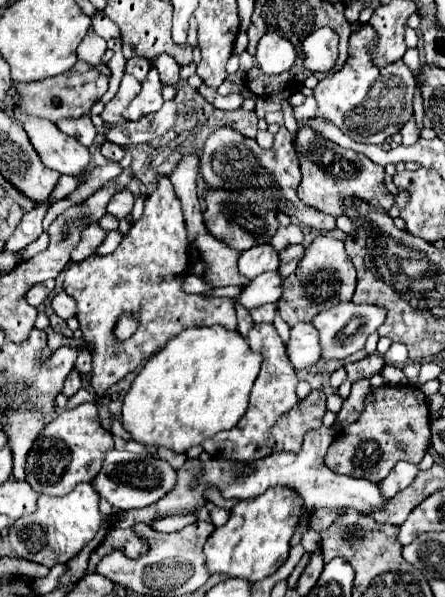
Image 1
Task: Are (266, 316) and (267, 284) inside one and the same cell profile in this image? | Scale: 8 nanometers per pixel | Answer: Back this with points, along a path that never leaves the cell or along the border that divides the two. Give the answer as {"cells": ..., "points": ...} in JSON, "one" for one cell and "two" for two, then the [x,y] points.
{"cells":"two","points":[[250,311],[254,310],[255,308],[259,308],[259,306],[263,306],[263,304],[276,303]]}

